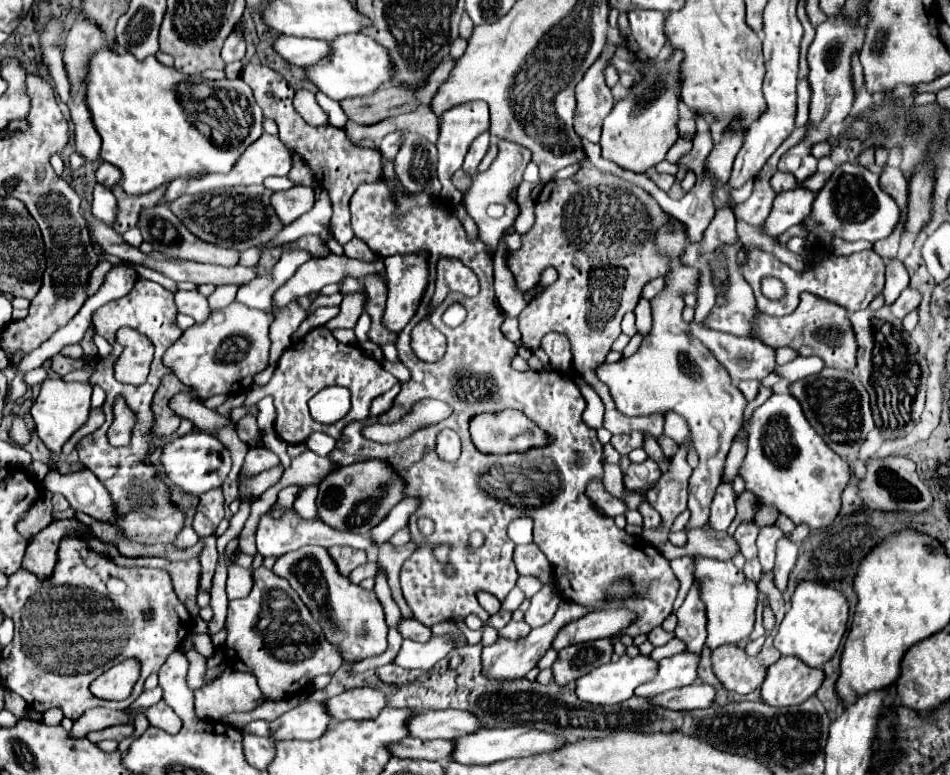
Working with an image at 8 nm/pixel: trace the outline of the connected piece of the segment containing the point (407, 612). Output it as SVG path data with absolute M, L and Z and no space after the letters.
M384 542L378 548L378 562L384 566L384 570L388 574L388 584L392 588L392 597L399 606L403 618L413 617L412 611L403 598L400 582L398 582L398 572L402 568L402 562L410 554L410 550L412 548L406 550L406 546L392 546L390 542Z

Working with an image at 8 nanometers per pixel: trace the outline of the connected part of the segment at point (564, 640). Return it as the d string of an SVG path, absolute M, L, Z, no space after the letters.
M606 610L606 612L590 612L580 620L568 622L554 638L552 648L562 650L570 644L590 642L596 638L610 638L626 628L634 620L632 612L626 610Z

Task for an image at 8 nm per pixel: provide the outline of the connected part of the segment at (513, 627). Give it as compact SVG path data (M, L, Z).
M522 620L522 622L508 622L502 630L498 630L500 638L508 638L508 640L520 640L526 638L530 634L530 626Z

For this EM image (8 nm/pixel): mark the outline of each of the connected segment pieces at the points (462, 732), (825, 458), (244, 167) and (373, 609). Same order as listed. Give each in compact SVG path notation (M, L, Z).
M428 710L410 718L410 734L422 740L430 738L458 738L478 732L484 722L466 710Z
M772 394L750 418L748 422L748 454L742 462L740 474L746 480L746 488L756 494L764 504L776 506L780 514L786 514L794 524L806 524L808 528L824 528L834 522L840 512L840 494L850 480L848 464L834 454L828 444L816 434L816 430L806 420L800 402L790 394Z
M262 134L254 144L250 144L246 148L246 152L242 154L242 160L238 160L238 164L232 168L232 172L228 174L210 174L204 176L202 180L174 180L168 184L166 194L162 198L164 204L180 198L182 194L198 194L204 190L214 190L214 188L228 188L228 186L240 186L240 184L262 184L264 178L268 176L286 176L292 168L292 156L288 152L288 148L280 142L278 136L270 136L270 134Z
M300 546L296 552L288 552L274 564L274 574L286 578L290 586L298 592L302 602L310 608L312 616L324 628L326 638L338 644L344 660L364 660L368 656L382 654L388 646L386 634L388 626L384 620L382 604L376 594L354 584L348 576L338 572L336 562L330 558L328 550L322 546Z

